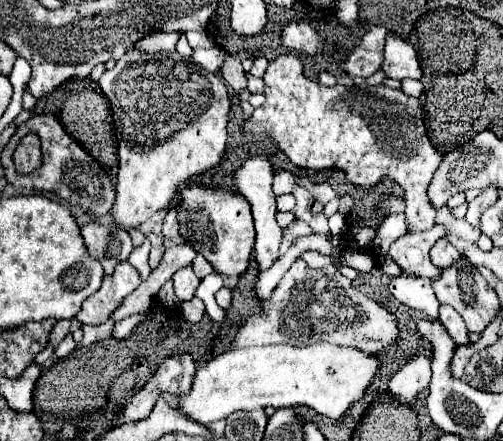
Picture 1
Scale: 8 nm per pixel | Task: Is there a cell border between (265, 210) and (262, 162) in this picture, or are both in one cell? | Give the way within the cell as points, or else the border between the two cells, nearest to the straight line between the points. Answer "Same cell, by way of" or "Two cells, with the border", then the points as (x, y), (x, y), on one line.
Same cell, by way of (252, 186)

